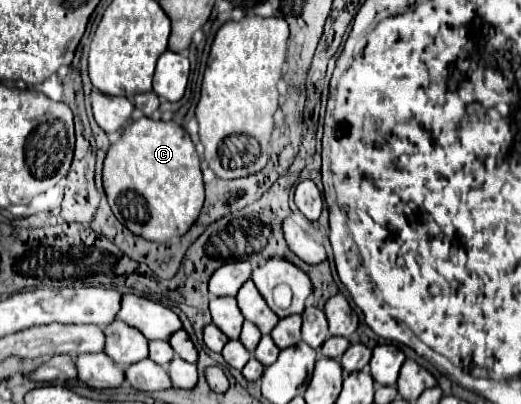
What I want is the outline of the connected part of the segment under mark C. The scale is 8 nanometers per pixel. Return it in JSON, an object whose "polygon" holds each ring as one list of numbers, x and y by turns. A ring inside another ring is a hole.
{"polygon":[[142,117,126,125,124,135,110,145,104,159,104,191,116,219,126,225,134,235,140,235,148,241,168,241,170,237,184,235,190,225,198,219,204,205,204,181,200,171,200,157,188,135,188,131,174,121,154,121]]}

